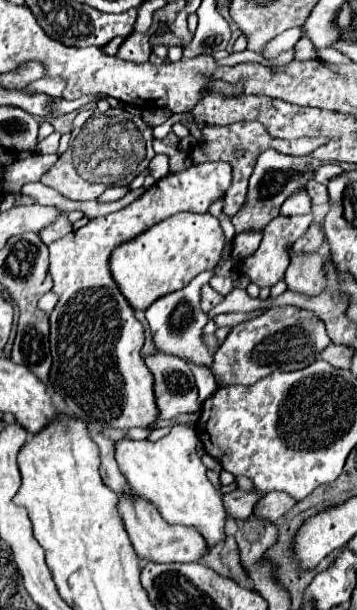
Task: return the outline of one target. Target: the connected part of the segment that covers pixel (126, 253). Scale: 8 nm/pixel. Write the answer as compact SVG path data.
M181 212L155 224L147 234L135 238L135 242L115 248L111 254L111 274L129 304L135 310L145 310L155 298L187 286L201 272L213 270L221 258L223 242L223 230L215 216L209 212Z

